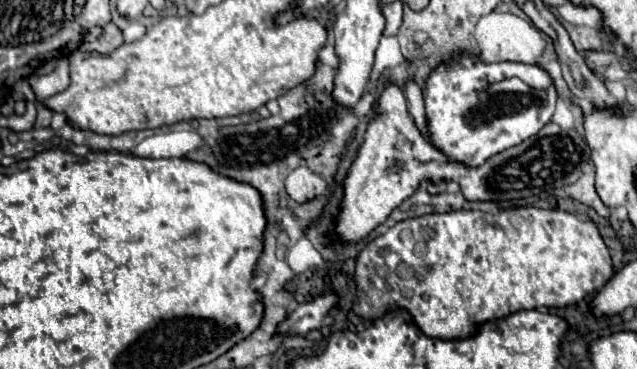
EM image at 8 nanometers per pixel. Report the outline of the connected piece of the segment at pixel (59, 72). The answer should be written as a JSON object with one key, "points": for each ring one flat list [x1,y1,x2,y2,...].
{"points":[[60,58,56,68,50,72,50,74,44,74,44,76,28,76,28,82,38,98,38,102,62,92,68,88,70,84,70,78,68,78,68,58]]}

